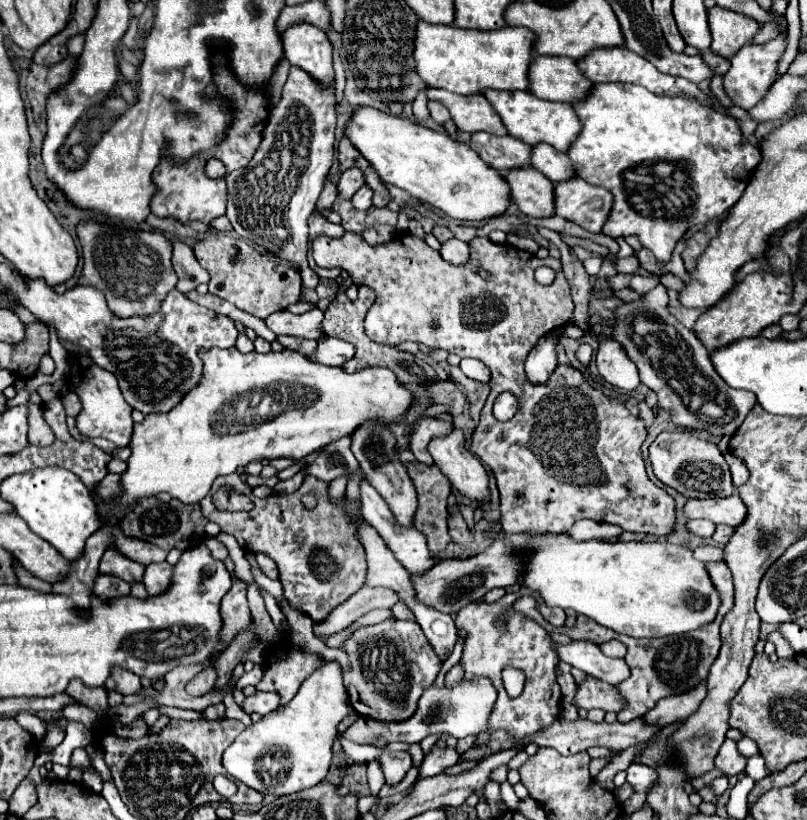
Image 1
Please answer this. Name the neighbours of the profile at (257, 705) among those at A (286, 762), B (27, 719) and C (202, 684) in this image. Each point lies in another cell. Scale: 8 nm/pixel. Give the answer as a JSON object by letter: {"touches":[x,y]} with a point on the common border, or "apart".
{"A":{"touches":[271,711]},"B":"apart","C":"apart"}

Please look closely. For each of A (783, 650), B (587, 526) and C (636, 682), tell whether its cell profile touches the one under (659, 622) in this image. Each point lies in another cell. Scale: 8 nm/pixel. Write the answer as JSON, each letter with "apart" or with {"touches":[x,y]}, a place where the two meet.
{"A":"apart","B":{"touches":[588,539]},"C":{"touches":[666,635]}}

